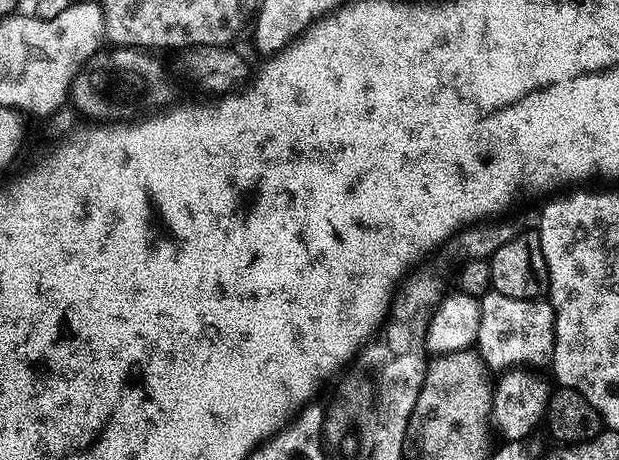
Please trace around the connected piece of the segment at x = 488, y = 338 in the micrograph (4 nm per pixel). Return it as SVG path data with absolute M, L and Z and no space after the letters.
M488 290L479 299L479 328L475 347L479 358L492 372L546 368L553 357L554 344L555 310L546 298L518 299Z

